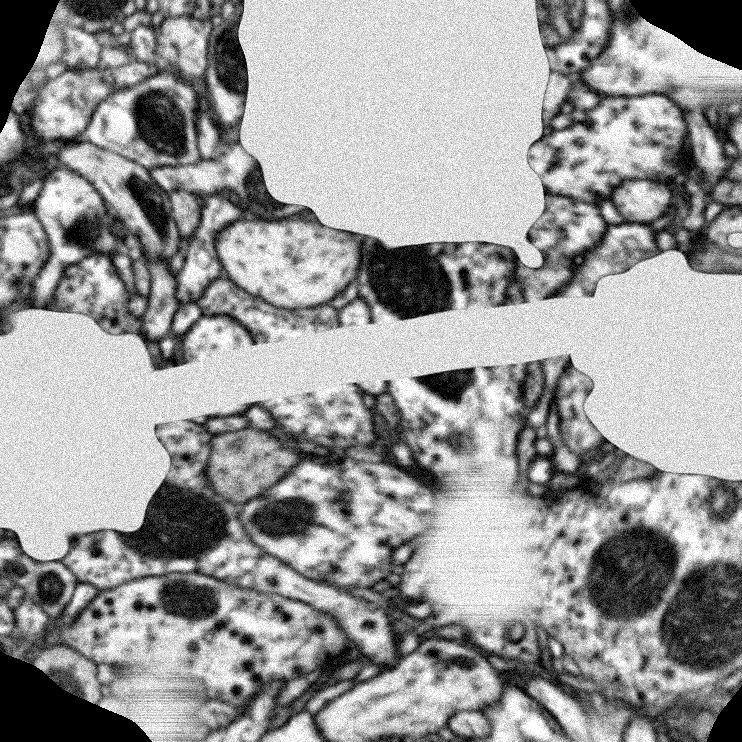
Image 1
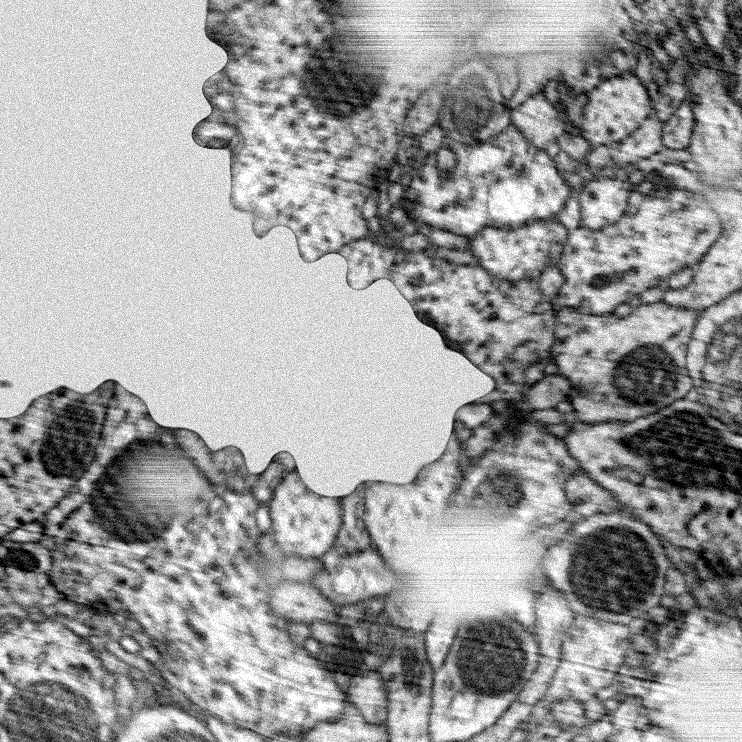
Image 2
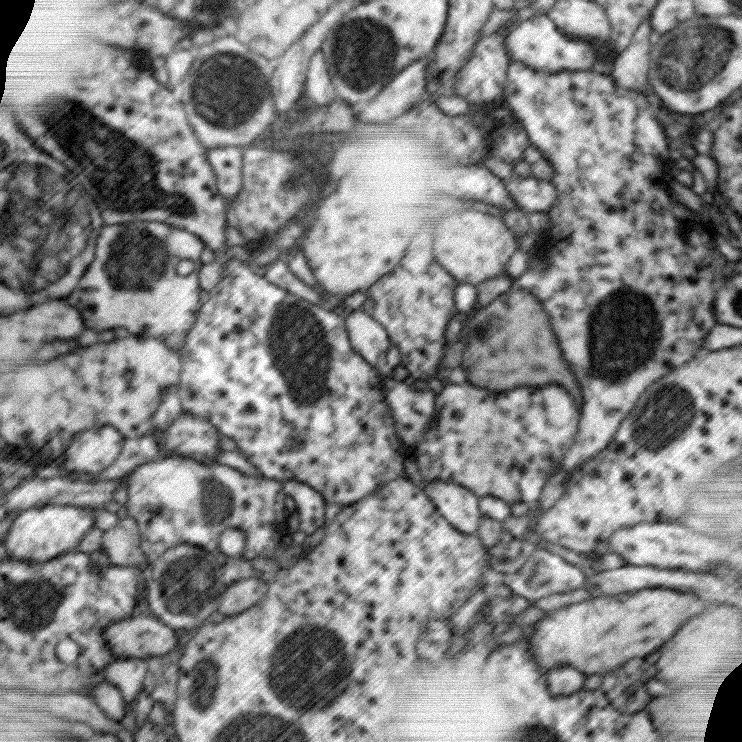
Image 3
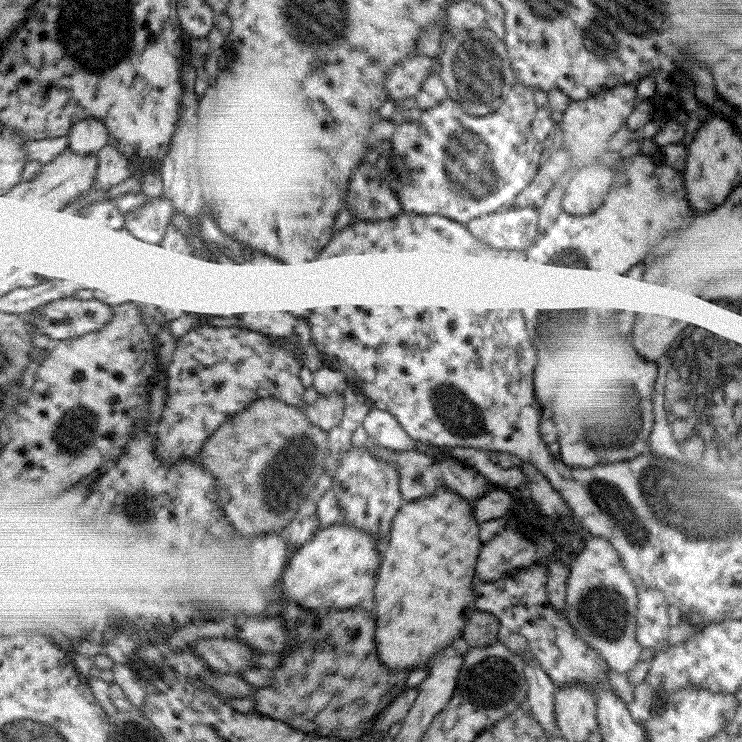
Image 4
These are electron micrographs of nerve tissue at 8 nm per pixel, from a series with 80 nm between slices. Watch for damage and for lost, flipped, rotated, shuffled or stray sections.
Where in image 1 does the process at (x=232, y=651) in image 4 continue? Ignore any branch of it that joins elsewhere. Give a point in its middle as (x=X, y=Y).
(x=130, y=192)

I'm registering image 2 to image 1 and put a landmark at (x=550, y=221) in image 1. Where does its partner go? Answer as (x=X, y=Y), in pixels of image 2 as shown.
(x=533, y=258)

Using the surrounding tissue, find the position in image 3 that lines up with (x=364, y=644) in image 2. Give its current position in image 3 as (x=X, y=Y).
(x=473, y=130)

